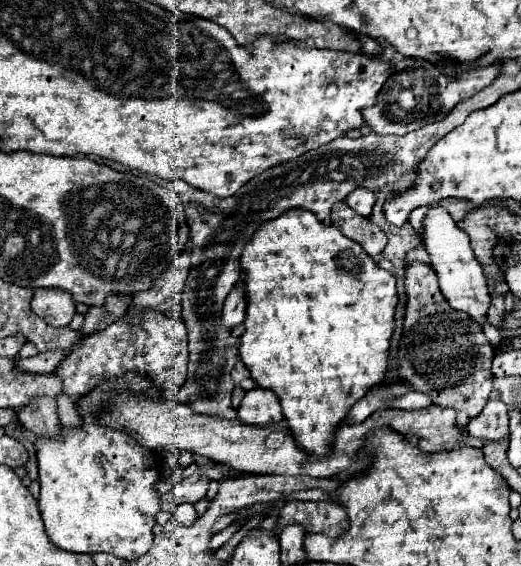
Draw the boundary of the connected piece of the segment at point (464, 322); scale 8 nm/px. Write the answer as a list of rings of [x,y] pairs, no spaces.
[[[422,261],[408,263],[404,289],[404,329],[396,353],[396,371],[400,379],[412,389],[426,393],[432,403],[440,407],[452,407],[456,411],[464,409],[470,417],[480,415],[492,391],[494,375],[490,369],[496,353],[494,347],[466,313],[450,309],[450,303],[438,289],[438,279],[430,265]]]

